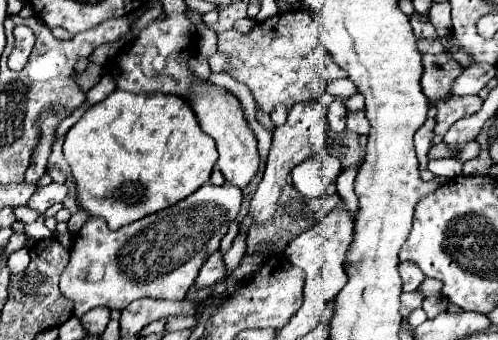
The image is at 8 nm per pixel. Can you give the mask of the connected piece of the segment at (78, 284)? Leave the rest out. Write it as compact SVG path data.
M204 183L198 191L188 195L186 199L178 201L172 207L166 207L158 213L152 213L140 221L134 221L118 231L110 231L104 219L90 217L80 233L74 239L70 263L60 275L60 291L66 299L74 303L74 315L82 317L94 307L108 307L108 309L126 309L132 301L142 297L152 299L170 299L182 301L194 283L202 263L220 247L222 237L228 233L228 227L236 219L240 211L242 191L234 185L210 185Z

